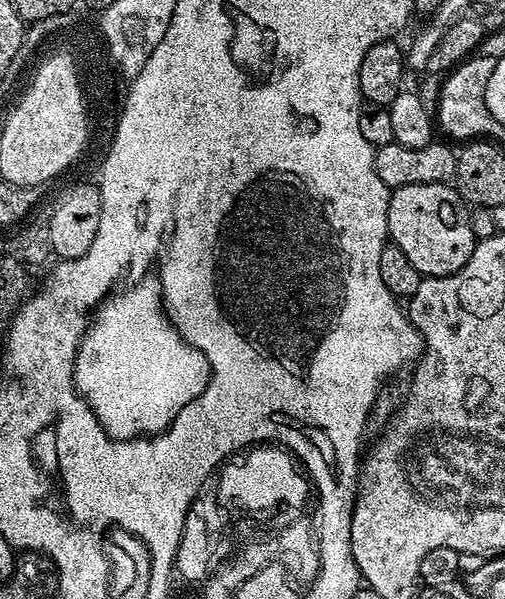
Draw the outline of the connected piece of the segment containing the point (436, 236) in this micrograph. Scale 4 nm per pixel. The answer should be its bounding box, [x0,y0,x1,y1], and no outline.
[386,183,476,277]

